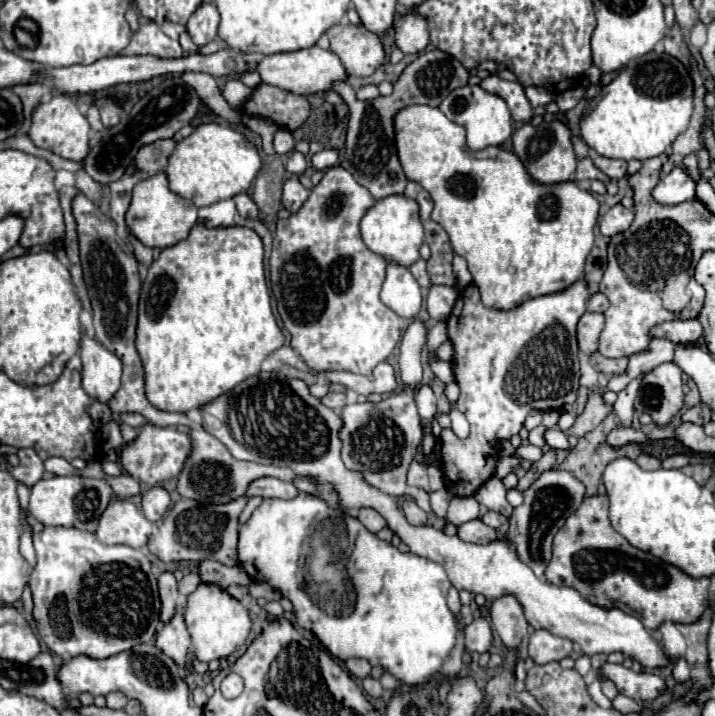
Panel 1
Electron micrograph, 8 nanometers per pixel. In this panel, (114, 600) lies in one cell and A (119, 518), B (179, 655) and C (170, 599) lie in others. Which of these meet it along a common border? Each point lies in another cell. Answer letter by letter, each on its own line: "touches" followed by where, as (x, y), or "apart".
A: touches (117, 544)
B: touches (155, 635)
C: touches (159, 598)

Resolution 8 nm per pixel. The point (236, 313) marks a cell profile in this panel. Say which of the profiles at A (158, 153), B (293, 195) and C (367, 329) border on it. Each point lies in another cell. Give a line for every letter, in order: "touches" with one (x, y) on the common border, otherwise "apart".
A: apart
B: apart
C: touches (269, 287)

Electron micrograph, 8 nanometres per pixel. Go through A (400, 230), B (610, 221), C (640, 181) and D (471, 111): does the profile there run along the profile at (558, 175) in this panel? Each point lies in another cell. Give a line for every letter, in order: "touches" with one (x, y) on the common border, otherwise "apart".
A: apart
B: apart
C: apart
D: touches (512, 135)

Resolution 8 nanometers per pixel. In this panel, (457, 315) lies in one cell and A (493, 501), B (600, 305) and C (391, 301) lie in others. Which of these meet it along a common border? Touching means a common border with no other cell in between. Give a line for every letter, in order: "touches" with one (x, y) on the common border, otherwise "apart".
A: touches (481, 485)
B: touches (587, 301)
C: apart

